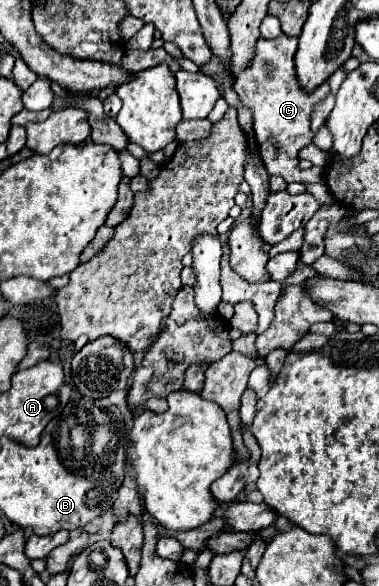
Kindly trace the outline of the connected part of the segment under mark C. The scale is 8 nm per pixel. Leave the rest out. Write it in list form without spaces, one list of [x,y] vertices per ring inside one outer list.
[[[281,35],[271,41],[259,39],[257,55],[251,61],[251,67],[247,67],[247,71],[243,71],[243,75],[235,79],[235,91],[239,91],[243,103],[247,103],[247,107],[251,107],[253,111],[253,133],[261,149],[261,157],[267,173],[281,175],[287,183],[291,181],[315,183],[315,181],[323,181],[323,169],[311,167],[307,171],[301,171],[297,163],[299,163],[299,149],[307,147],[313,139],[309,129],[311,113],[313,107],[325,101],[325,97],[329,95],[329,83],[325,81],[313,93],[303,93],[303,89],[297,85],[295,79],[295,65],[293,65],[295,51],[297,51],[295,37]]]

